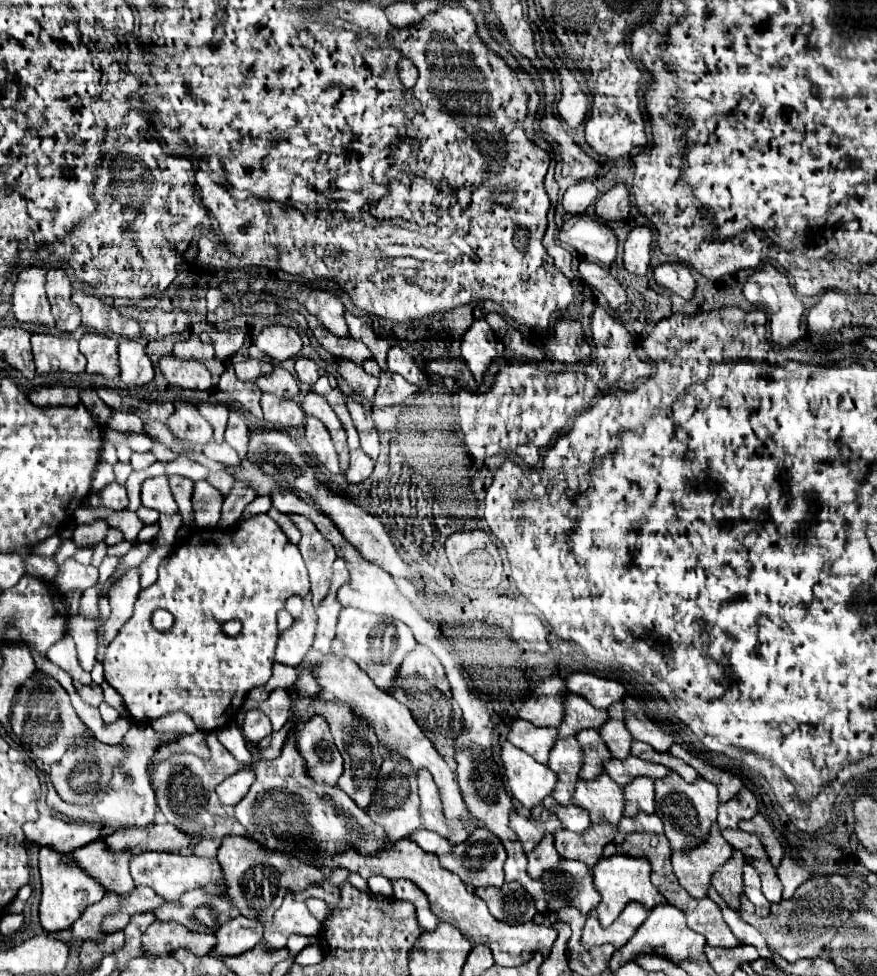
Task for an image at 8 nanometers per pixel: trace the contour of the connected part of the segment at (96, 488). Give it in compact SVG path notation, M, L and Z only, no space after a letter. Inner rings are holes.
M99 462L97 464L97 470L93 474L93 482L91 482L91 492L93 494L99 494L105 486L109 486L113 482L113 466L107 464L107 462Z

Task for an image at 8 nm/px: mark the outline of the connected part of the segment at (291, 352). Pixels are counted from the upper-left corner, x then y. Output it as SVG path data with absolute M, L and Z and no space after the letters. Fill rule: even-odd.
M267 326L257 336L257 348L271 360L289 360L301 354L303 342L293 328L285 326Z

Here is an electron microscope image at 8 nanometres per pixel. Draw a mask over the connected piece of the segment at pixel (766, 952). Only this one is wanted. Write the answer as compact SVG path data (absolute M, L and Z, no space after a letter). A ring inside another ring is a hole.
M712 886L708 888L707 896L718 904L722 911L723 919L737 939L741 940L746 945L756 947L761 958L771 958L772 952L761 933L750 924L744 922L738 912L731 909Z

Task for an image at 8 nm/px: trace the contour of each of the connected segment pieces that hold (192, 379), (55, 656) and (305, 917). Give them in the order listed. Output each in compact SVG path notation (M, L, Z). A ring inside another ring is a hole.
M163 356L159 368L165 380L183 390L211 390L211 374L199 360L181 360L175 356Z
M63 636L65 640L57 640L49 652L47 652L47 658L57 664L59 668L63 668L65 672L71 674L71 678L83 682L83 684L89 684L91 682L91 676L89 672L85 672L77 660L77 652L75 652L75 642L73 638L69 636Z
M289 892L283 904L279 906L279 910L275 912L273 920L263 924L263 942L269 952L271 948L281 950L285 948L289 934L299 932L307 936L317 936L319 930L321 930L321 922L309 914L305 902L293 900L293 894Z

